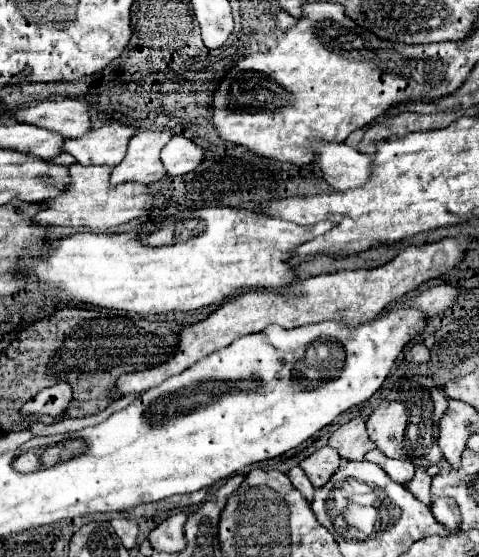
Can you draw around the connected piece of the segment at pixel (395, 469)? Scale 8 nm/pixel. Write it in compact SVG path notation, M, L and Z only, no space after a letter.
M373 448L371 452L367 452L365 460L377 464L379 468L383 468L389 474L389 478L395 480L395 482L399 482L399 484L409 482L409 478L413 478L413 474L415 474L415 466L409 460L389 458L381 450L377 450L377 448Z

